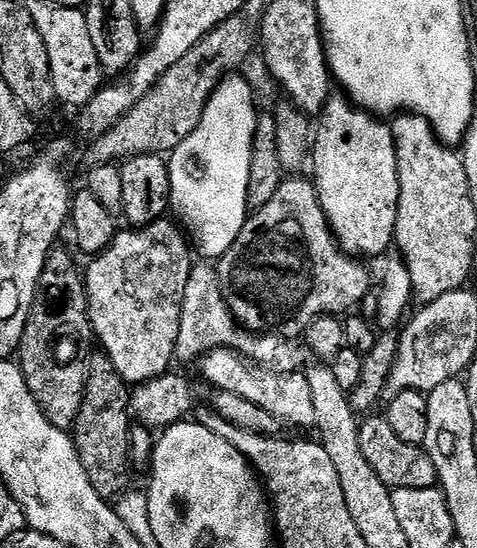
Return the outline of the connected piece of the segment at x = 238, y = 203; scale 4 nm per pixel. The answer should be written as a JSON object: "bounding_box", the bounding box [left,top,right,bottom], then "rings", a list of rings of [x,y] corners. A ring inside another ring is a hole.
{"bounding_box":[167,76,258,260],"rings":[[[229,76],[221,82],[210,96],[198,128],[167,159],[171,213],[176,213],[175,221],[186,231],[195,253],[204,260],[219,260],[230,244],[238,240],[250,217],[250,156],[258,109],[252,99],[251,84],[236,77],[240,76]]]}

